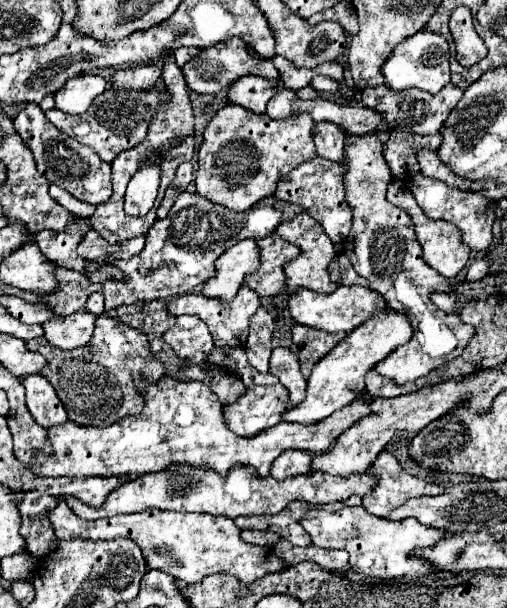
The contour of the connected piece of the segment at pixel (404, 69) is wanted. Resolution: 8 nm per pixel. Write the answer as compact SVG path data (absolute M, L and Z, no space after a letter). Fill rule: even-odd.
M422 30L394 48L392 56L382 66L382 74L384 74L384 84L396 92L406 88L420 88L428 90L430 94L436 94L450 82L448 42L442 36L436 36L434 32Z

